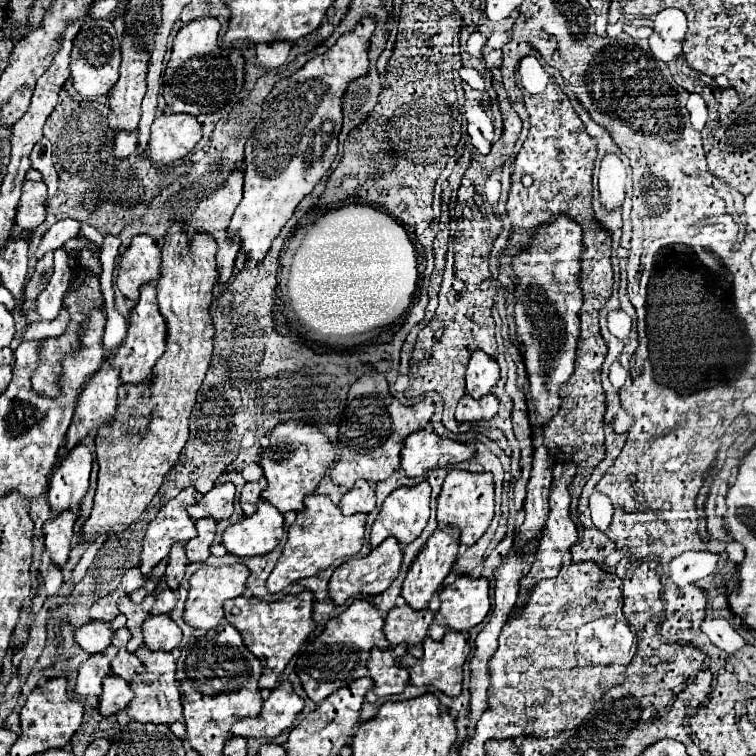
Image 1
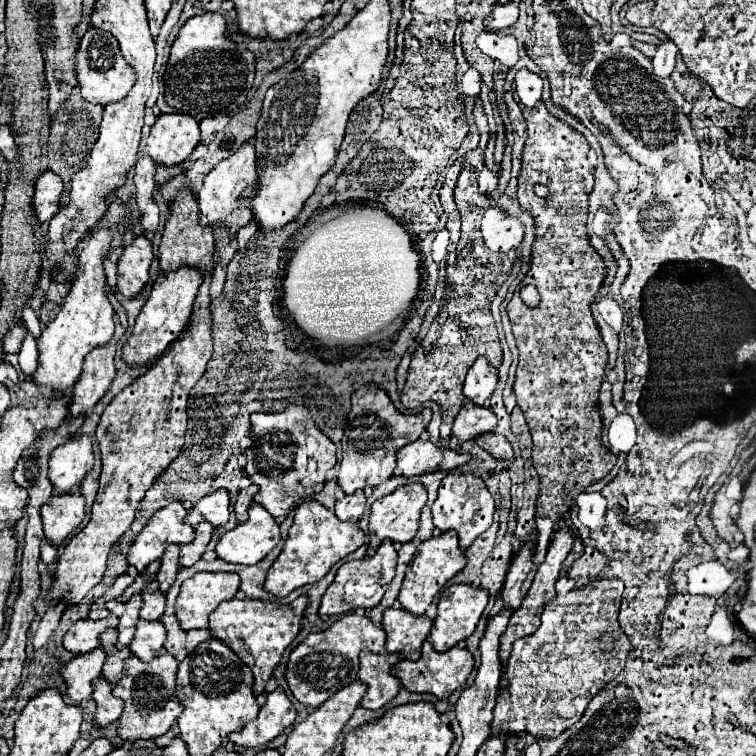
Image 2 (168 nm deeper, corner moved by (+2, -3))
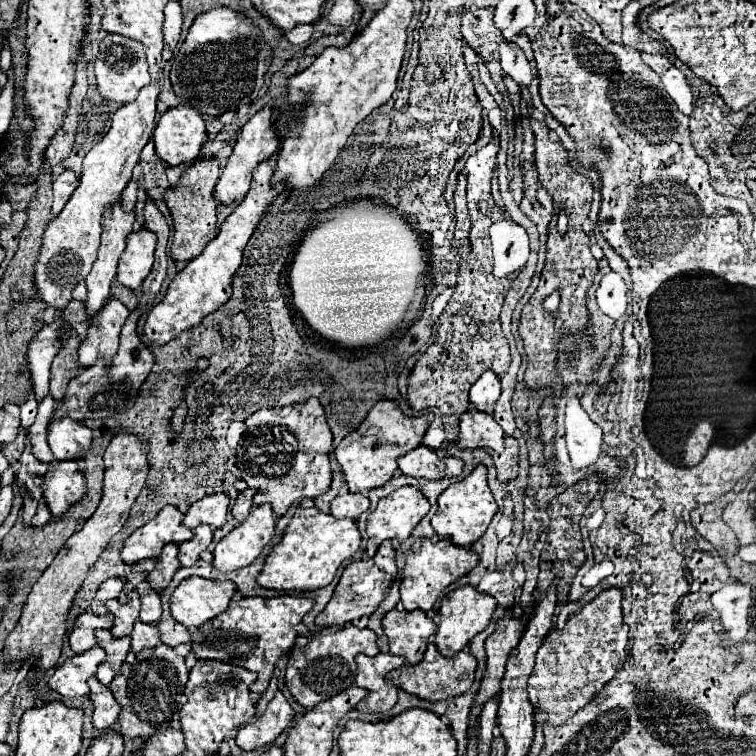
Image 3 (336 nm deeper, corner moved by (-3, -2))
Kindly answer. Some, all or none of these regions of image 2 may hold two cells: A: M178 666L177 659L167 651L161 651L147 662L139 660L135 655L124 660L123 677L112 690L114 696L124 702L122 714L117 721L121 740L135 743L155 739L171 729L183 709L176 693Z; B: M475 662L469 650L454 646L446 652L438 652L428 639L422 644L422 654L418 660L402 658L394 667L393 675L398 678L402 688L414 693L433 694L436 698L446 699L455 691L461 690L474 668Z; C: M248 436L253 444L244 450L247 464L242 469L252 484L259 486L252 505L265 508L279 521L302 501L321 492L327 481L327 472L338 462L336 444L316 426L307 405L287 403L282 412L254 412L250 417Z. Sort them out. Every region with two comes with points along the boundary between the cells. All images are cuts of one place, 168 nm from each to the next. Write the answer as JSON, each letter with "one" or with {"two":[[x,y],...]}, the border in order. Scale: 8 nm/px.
{"A":"one","B":"one","C":"one"}

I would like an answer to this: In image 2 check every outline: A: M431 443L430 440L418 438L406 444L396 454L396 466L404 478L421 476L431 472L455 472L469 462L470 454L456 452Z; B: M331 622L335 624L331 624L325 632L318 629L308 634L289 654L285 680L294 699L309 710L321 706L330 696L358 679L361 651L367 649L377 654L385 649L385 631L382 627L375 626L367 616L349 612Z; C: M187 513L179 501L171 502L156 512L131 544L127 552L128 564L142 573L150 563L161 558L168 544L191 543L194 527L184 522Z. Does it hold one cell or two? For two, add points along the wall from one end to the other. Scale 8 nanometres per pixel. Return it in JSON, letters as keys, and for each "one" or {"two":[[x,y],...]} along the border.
{"A":"one","B":"one","C":"one"}

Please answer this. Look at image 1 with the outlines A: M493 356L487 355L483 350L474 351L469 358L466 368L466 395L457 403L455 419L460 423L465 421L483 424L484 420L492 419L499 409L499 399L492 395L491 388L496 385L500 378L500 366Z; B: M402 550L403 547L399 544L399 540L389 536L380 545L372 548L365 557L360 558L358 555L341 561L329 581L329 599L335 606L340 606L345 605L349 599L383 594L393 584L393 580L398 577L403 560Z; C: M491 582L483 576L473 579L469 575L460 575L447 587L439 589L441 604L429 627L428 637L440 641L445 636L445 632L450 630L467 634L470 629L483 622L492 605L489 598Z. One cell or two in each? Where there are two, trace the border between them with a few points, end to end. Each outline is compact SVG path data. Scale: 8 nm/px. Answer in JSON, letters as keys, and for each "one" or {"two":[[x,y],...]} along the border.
{"A":{"two":[[490,392],[478,398],[466,394]]},"B":"one","C":"one"}

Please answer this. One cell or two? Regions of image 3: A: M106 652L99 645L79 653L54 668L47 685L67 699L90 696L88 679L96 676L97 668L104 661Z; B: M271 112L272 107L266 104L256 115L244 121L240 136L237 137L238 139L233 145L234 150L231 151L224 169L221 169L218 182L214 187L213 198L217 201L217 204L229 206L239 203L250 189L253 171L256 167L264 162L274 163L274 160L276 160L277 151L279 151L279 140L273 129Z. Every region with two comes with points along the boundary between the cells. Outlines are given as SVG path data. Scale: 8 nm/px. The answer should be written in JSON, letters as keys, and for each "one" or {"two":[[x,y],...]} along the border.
{"A":"one","B":"one"}

